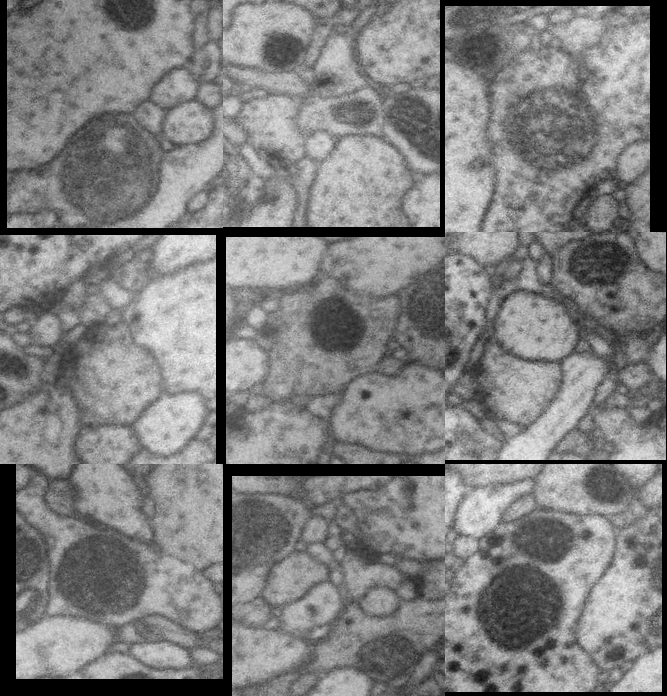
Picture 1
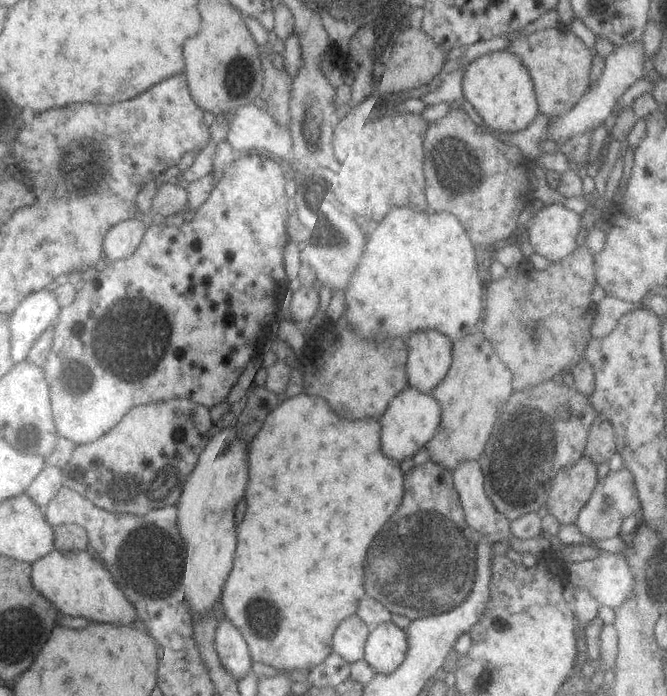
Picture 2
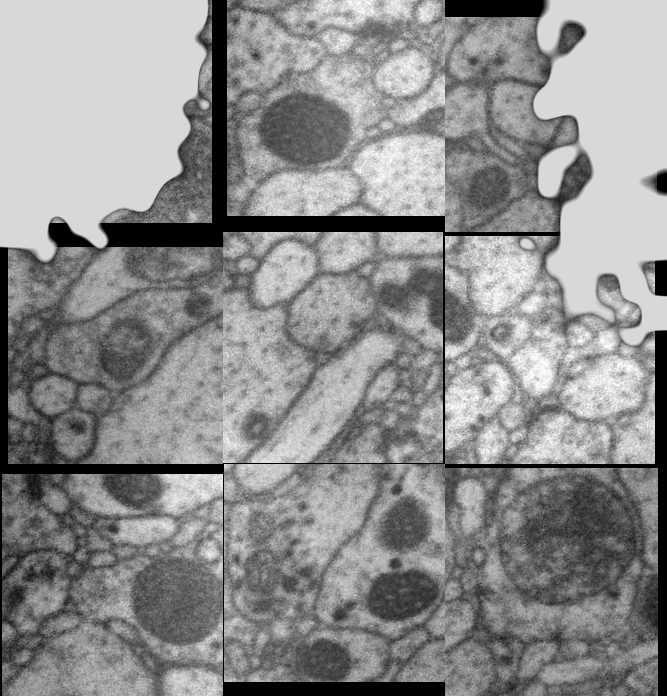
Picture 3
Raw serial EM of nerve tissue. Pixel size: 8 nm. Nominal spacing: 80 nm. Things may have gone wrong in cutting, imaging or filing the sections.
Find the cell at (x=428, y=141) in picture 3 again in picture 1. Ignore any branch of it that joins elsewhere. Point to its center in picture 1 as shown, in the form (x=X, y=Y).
(x=21, y=462)

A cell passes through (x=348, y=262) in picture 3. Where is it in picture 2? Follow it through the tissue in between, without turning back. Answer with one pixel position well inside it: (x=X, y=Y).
(x=426, y=353)

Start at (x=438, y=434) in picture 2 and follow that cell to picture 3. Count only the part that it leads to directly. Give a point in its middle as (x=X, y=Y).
(x=308, y=200)

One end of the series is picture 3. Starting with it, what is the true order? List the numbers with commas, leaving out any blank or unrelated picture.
3, 1, 2

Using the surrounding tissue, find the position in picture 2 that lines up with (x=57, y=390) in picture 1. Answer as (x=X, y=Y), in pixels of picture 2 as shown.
(x=359, y=309)

